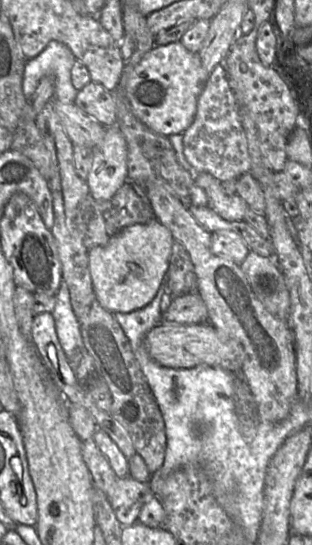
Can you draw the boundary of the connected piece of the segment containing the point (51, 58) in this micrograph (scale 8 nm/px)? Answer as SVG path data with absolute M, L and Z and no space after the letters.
M51 41L35 58L27 61L22 89L29 99L44 76L55 79L55 97L63 103L75 103L77 89L71 80L71 69L76 61L72 51L65 44Z

